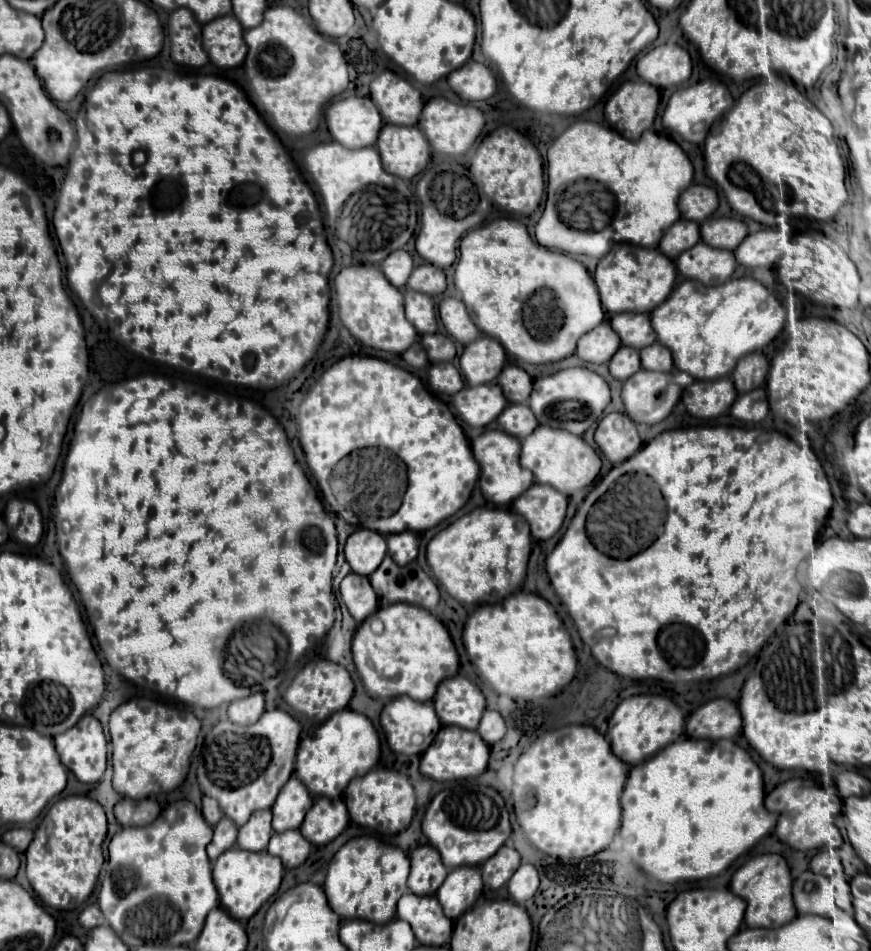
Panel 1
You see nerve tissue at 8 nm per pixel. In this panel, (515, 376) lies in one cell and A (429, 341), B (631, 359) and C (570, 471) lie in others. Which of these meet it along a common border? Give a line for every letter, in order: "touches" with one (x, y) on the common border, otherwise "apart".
A: apart
B: apart
C: apart

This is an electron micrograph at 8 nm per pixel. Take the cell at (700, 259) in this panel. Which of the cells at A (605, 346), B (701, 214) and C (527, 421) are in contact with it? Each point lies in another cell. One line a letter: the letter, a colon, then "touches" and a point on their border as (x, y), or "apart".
A: apart
B: apart
C: apart

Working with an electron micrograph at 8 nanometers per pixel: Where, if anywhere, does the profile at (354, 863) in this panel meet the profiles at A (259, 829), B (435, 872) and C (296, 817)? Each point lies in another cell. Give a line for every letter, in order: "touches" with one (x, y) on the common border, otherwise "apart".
A: apart
B: touches (409, 872)
C: apart

